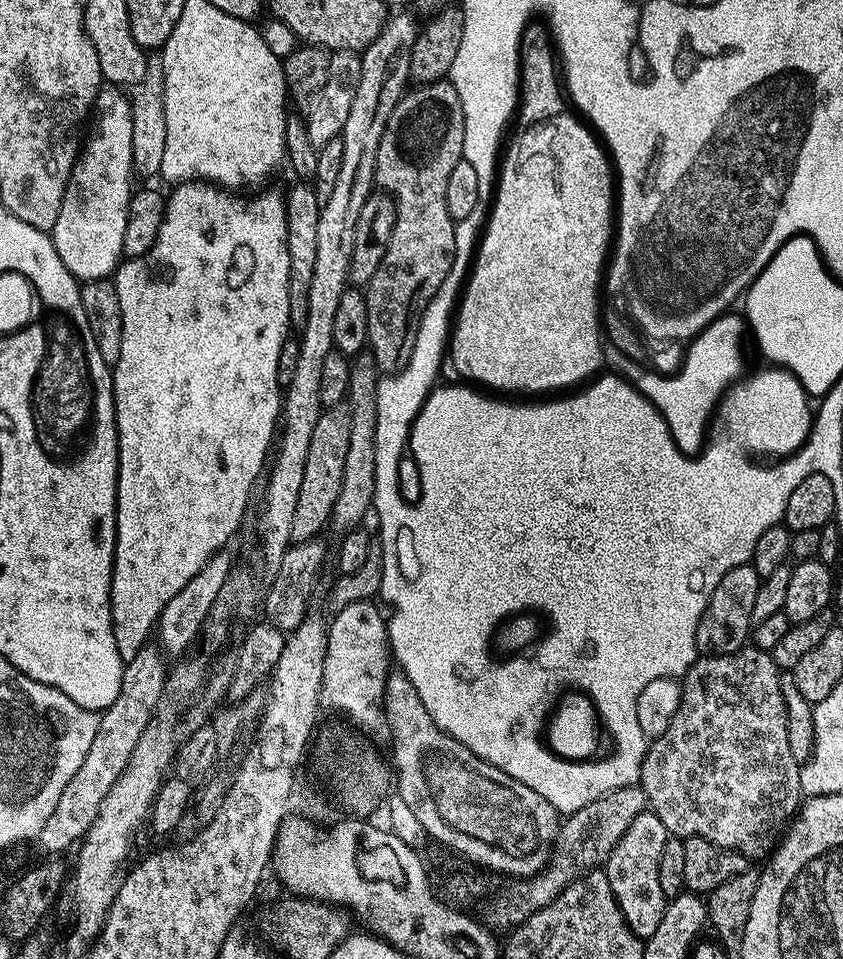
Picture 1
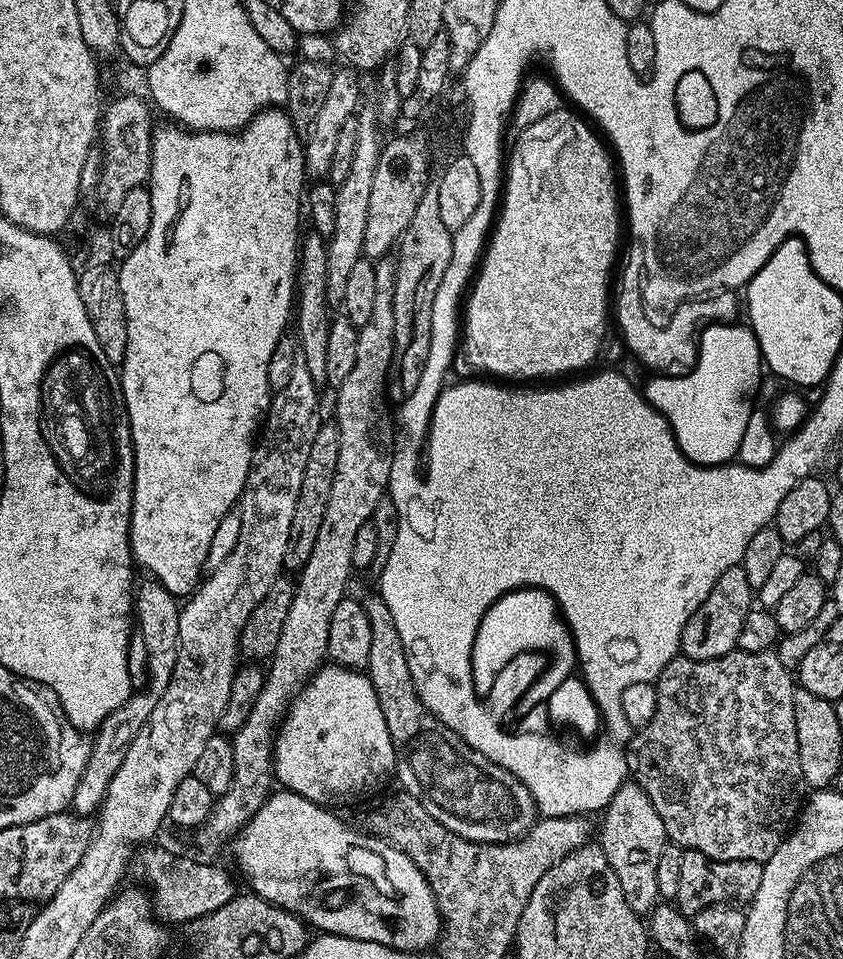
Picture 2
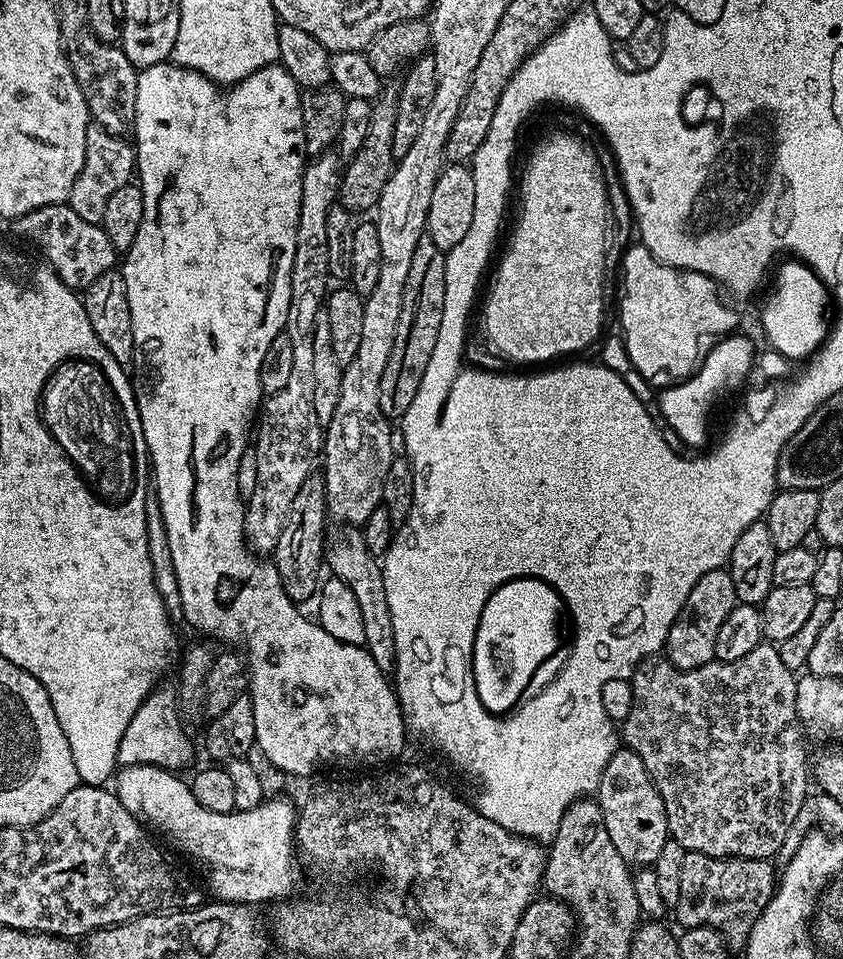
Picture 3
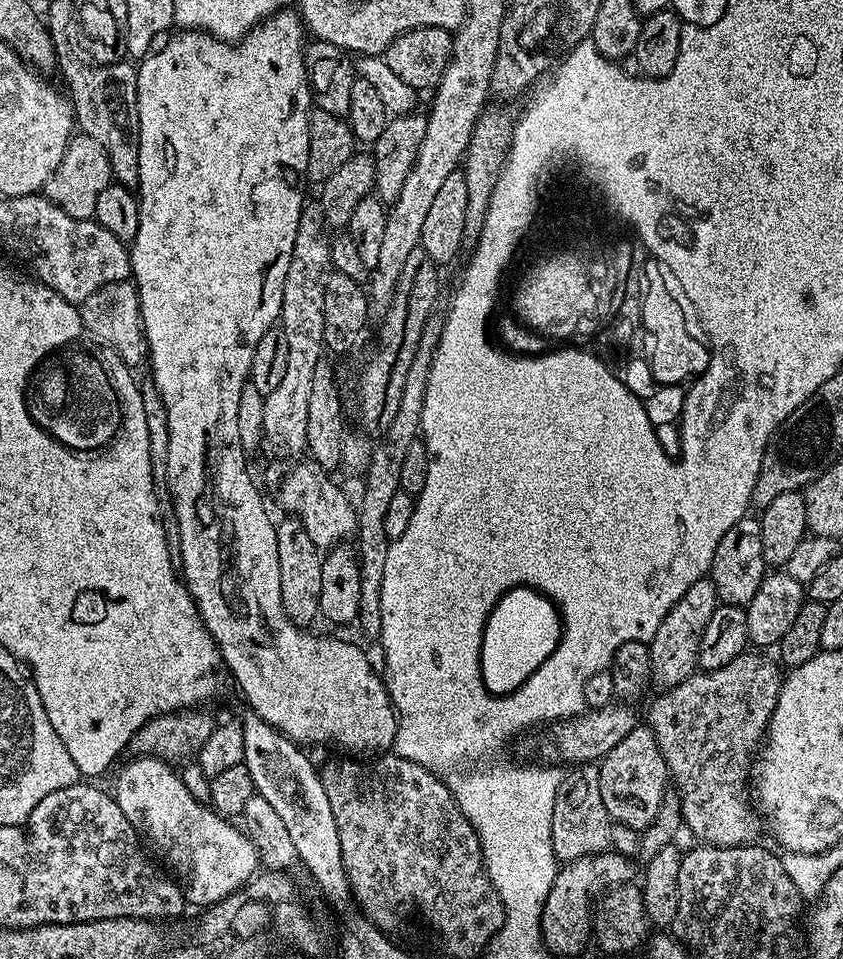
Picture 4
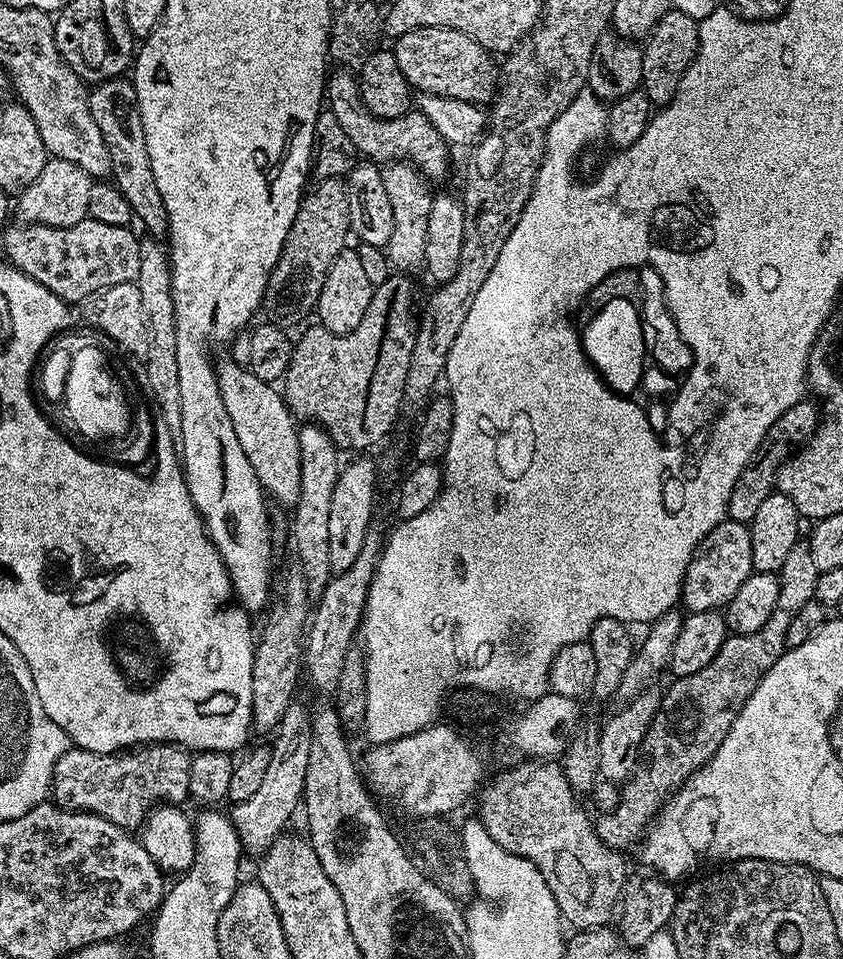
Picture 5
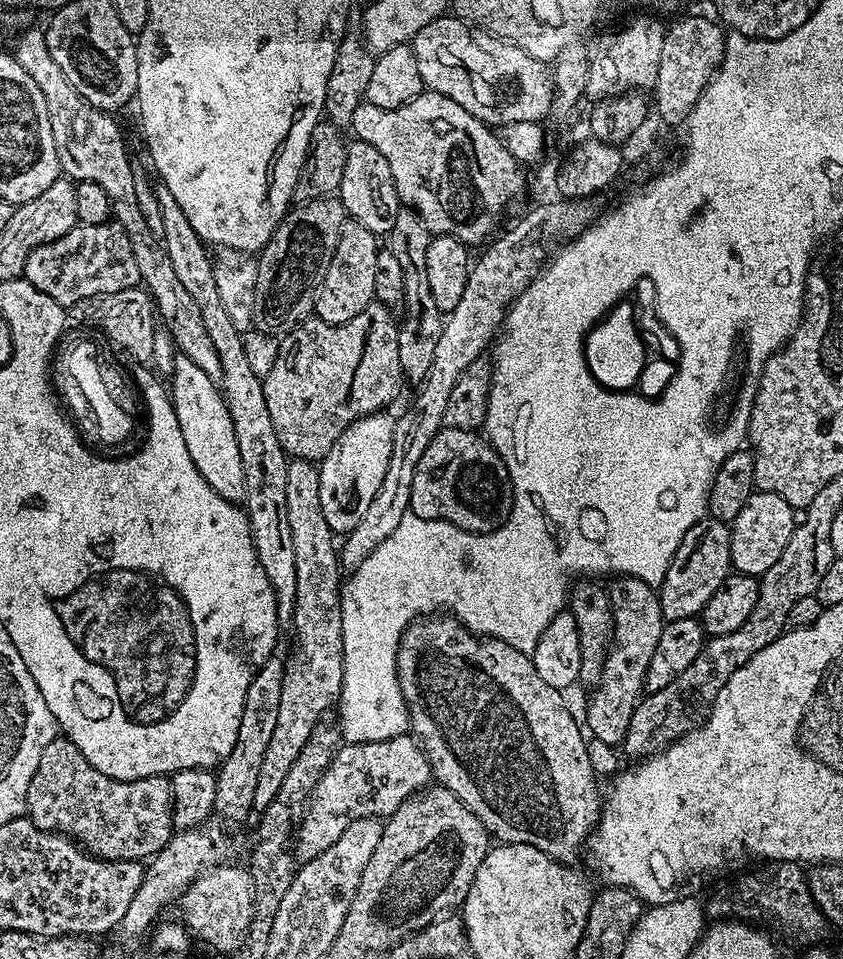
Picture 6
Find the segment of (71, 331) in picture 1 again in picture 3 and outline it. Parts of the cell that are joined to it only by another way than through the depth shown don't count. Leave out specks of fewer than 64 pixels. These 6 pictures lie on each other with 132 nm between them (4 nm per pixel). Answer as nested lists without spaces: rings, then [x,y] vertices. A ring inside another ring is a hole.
[[[69,358],[58,365],[44,385],[42,419],[56,445],[75,464],[78,478],[82,478],[86,490],[90,490],[94,506],[116,512],[132,501],[138,486],[138,453],[132,423],[120,400],[120,388],[116,388],[112,375],[104,372],[101,360]],[[104,451],[109,452],[108,461],[99,464],[92,452]]]

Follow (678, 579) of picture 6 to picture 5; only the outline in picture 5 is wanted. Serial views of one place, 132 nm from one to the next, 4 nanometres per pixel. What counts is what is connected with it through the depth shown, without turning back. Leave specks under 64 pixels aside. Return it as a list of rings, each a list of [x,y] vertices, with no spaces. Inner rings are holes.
[[[727,518],[694,550],[690,558],[690,566],[684,575],[684,588],[680,591],[680,598],[683,607],[688,612],[715,612],[723,609],[738,594],[742,582],[752,575],[752,551],[750,550],[750,534],[752,533],[749,525],[729,520]]]

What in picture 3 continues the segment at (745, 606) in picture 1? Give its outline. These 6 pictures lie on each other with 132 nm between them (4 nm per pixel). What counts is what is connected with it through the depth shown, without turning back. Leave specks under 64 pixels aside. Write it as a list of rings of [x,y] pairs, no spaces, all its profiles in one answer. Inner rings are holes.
[[[727,567],[715,568],[710,570],[710,574],[702,574],[702,578],[698,578],[694,590],[690,590],[686,606],[682,606],[674,626],[670,626],[666,656],[675,668],[681,668],[685,672],[716,660],[716,643],[722,622],[726,622],[730,610],[734,610],[737,603],[734,578],[730,578]]]

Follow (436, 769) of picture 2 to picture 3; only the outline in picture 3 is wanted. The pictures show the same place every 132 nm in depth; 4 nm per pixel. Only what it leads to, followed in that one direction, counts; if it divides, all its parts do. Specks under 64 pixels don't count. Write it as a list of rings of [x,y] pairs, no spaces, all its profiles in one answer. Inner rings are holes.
[[[348,526],[336,536],[336,541],[331,541],[330,547],[326,552],[326,568],[328,568],[333,577],[342,582],[346,582],[346,586],[350,586],[351,592],[354,593],[354,599],[358,601],[358,610],[362,610],[362,630],[366,634],[363,647],[370,654],[370,658],[374,658],[374,662],[378,662],[378,666],[385,674],[391,673],[396,667],[396,651],[394,650],[394,621],[390,619],[390,605],[386,599],[386,582],[384,581],[384,570],[381,561],[377,557],[370,554],[370,550],[366,550],[366,542],[364,541],[363,531],[356,526]]]

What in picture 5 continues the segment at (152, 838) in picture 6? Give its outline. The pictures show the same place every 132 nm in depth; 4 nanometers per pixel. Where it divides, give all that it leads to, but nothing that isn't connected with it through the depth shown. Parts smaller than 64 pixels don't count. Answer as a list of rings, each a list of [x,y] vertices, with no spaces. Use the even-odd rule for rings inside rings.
[[[149,744],[119,754],[91,752],[72,746],[66,754],[62,754],[62,758],[58,758],[54,766],[50,796],[59,808],[66,808],[69,812],[89,812],[114,822],[119,828],[136,830],[147,820],[154,806],[180,806],[183,800],[189,799],[191,761],[192,756],[174,744]]]

